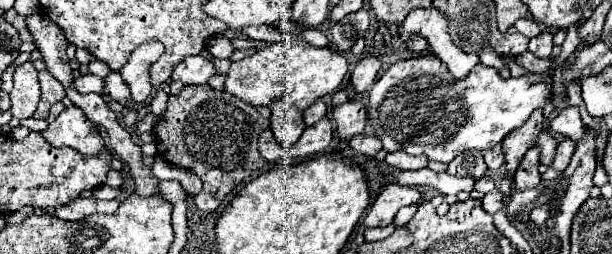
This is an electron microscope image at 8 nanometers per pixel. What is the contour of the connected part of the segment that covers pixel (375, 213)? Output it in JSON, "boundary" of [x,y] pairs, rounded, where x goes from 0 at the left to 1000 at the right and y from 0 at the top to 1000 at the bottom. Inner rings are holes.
{"boundary":[[[632,724],[626,732],[626,748],[619,756],[619,772],[613,780],[613,795],[606,803],[593,882],[600,898],[613,898],[613,890],[632,890],[642,874],[649,827],[655,811],[665,803],[681,803],[688,787],[688,764],[681,740],[662,740],[662,732],[645,732],[645,724]]]}

